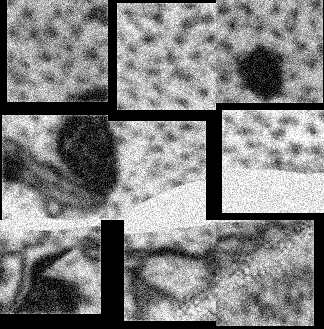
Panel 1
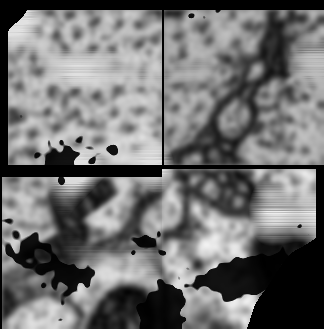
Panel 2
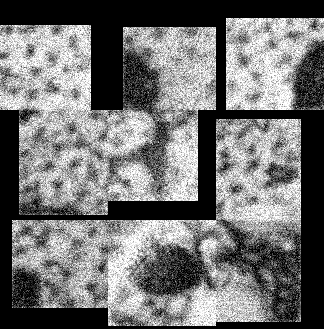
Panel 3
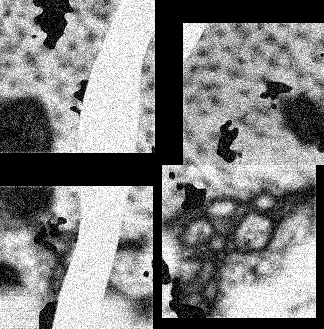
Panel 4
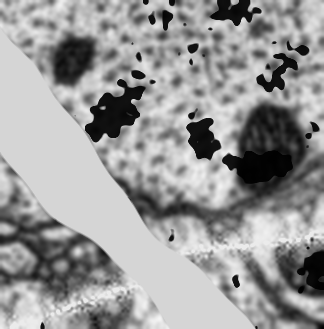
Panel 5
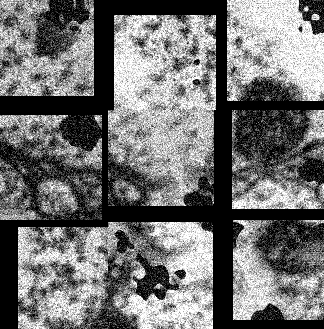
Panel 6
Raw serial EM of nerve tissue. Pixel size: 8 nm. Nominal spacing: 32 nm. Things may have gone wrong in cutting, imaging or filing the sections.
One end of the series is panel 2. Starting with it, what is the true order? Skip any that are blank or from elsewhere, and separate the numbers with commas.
2, 5, 4, 1, 6, 3

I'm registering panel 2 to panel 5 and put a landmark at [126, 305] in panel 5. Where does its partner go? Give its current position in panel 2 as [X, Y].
[227, 211]

